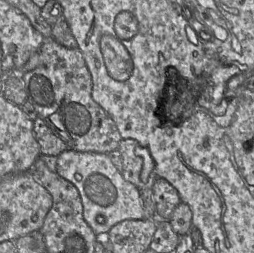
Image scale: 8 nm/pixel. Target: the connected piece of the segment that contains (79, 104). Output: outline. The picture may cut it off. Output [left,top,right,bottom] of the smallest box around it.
[22,37,122,153]

